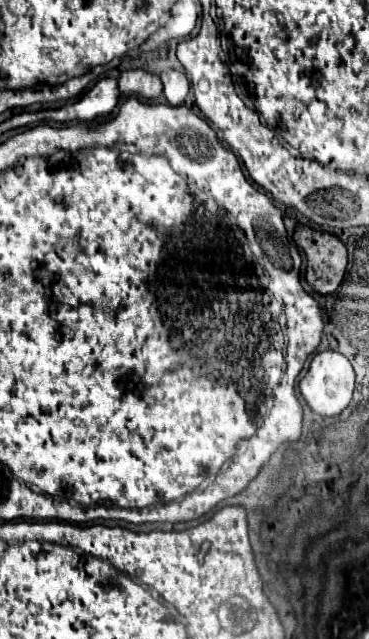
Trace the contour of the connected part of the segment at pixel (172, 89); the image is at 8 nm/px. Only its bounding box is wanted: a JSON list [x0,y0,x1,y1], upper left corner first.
[161,71,189,105]

